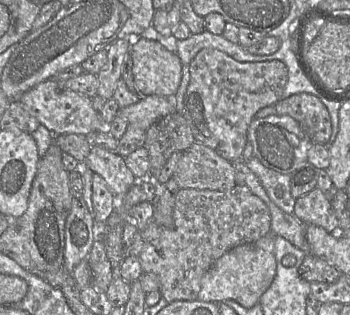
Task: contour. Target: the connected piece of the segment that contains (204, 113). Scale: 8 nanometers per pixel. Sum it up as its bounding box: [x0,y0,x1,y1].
[181,48,287,163]

